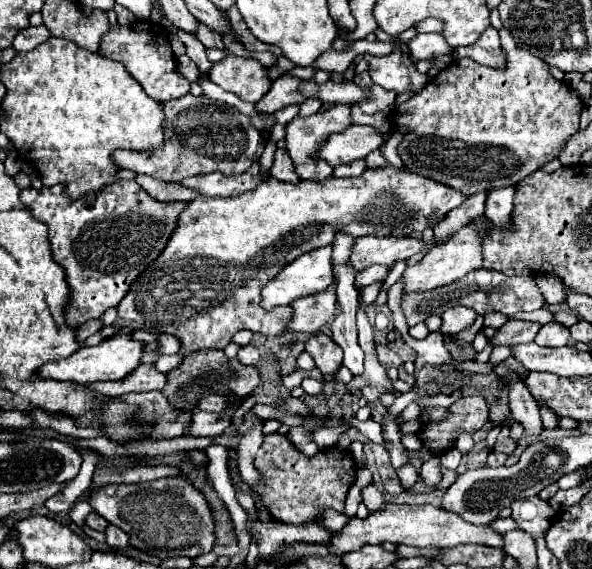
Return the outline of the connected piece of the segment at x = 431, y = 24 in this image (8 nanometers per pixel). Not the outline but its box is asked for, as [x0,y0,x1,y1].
[416,17,444,33]

